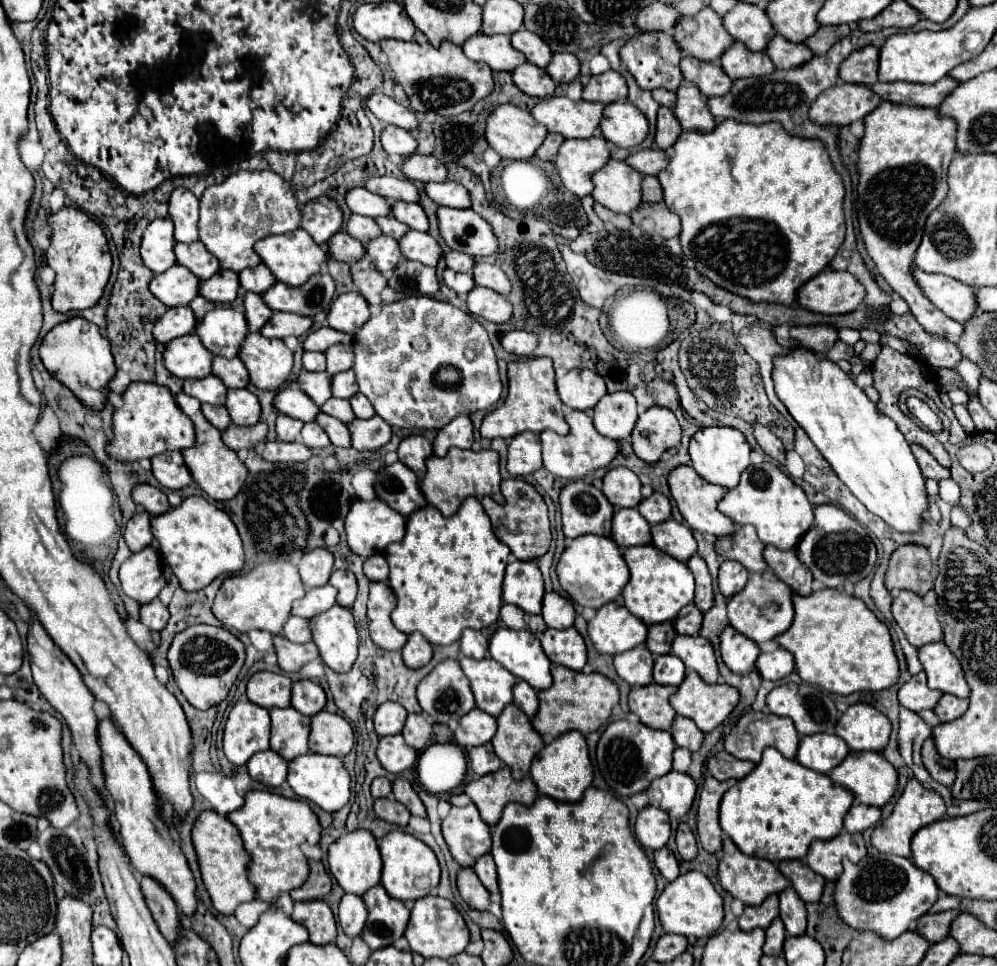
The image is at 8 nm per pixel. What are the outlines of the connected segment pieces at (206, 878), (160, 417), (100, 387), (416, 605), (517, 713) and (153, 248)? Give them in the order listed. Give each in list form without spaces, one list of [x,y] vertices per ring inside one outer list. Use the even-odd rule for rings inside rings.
[[[203,810],[195,822],[193,822],[193,846],[199,858],[199,868],[203,882],[207,886],[207,892],[211,896],[213,908],[221,914],[233,914],[233,910],[241,902],[251,902],[255,900],[255,888],[247,880],[247,864],[249,864],[249,854],[243,848],[241,834],[237,832],[235,824],[229,822],[227,816],[221,816],[213,810]]]
[[[155,382],[129,384],[123,392],[123,408],[113,412],[113,432],[115,440],[111,440],[109,454],[125,462],[153,458],[155,454],[183,450],[195,444],[193,422],[189,422],[189,416],[185,416],[185,412],[177,406],[175,394],[167,386]]]
[[[73,318],[63,324],[57,324],[41,342],[39,348],[41,362],[57,380],[61,380],[89,410],[101,412],[105,408],[105,400],[109,394],[109,382],[117,374],[117,366],[111,354],[111,344],[107,338],[101,336],[101,330],[83,320],[83,318]]]
[[[477,498],[465,500],[455,516],[445,518],[433,506],[421,508],[407,518],[407,532],[401,542],[393,542],[385,550],[391,574],[389,584],[397,596],[397,608],[391,620],[403,634],[421,632],[431,644],[453,644],[461,638],[465,628],[483,630],[497,622],[501,610],[501,582],[511,555],[511,550],[497,540],[489,516]]]
[[[515,704],[505,706],[505,712],[501,712],[497,724],[497,734],[491,740],[495,754],[505,766],[511,768],[513,778],[521,780],[529,774],[531,762],[545,742],[533,730],[531,720]]]
[[[169,218],[153,220],[143,234],[141,240],[141,256],[145,266],[149,266],[155,274],[163,274],[171,266],[175,266],[177,256],[173,252],[175,236],[173,236],[173,222]]]

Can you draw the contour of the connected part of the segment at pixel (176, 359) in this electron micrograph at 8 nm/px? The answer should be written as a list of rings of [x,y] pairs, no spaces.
[[[187,334],[167,344],[163,354],[165,368],[177,378],[205,378],[211,374],[213,354],[203,346],[201,338]]]

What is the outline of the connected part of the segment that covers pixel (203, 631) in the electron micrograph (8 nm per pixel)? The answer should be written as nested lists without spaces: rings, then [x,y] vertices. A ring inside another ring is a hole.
[[[195,624],[185,632],[177,634],[169,648],[169,664],[173,668],[175,682],[187,702],[197,710],[209,710],[223,702],[237,680],[239,670],[245,662],[243,644],[225,628]]]

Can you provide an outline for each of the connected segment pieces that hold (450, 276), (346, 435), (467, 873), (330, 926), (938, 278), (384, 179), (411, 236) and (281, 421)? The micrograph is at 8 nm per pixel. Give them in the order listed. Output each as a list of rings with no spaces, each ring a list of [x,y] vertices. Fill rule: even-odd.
[[[445,270],[443,272],[443,282],[455,290],[459,296],[465,296],[473,290],[475,286],[475,280],[473,280],[473,274],[459,274],[459,272],[453,272],[453,270]]]
[[[323,412],[317,416],[315,422],[321,424],[321,428],[327,432],[331,444],[343,446],[343,448],[351,446],[351,432],[349,432],[349,428],[343,422],[339,422],[337,418],[331,418],[329,414],[323,414]]]
[[[461,868],[457,876],[457,888],[461,898],[475,910],[489,910],[489,892],[479,882],[473,868]]]
[[[323,900],[295,902],[291,918],[309,930],[309,942],[321,946],[335,942],[337,926],[331,908]]]
[[[919,268],[913,270],[913,276],[925,296],[949,318],[957,322],[969,322],[979,312],[973,286],[967,286],[943,274],[925,274]]]
[[[375,176],[367,180],[365,188],[379,196],[385,196],[387,200],[419,202],[419,190],[409,180],[399,180],[393,176]]]
[[[411,230],[399,240],[399,244],[401,244],[401,252],[407,260],[417,260],[427,266],[437,266],[437,262],[443,256],[439,242],[429,232]]]
[[[285,414],[277,416],[277,438],[279,440],[283,440],[283,442],[299,440],[301,428],[303,428],[301,420],[293,420],[291,416],[285,416]]]

